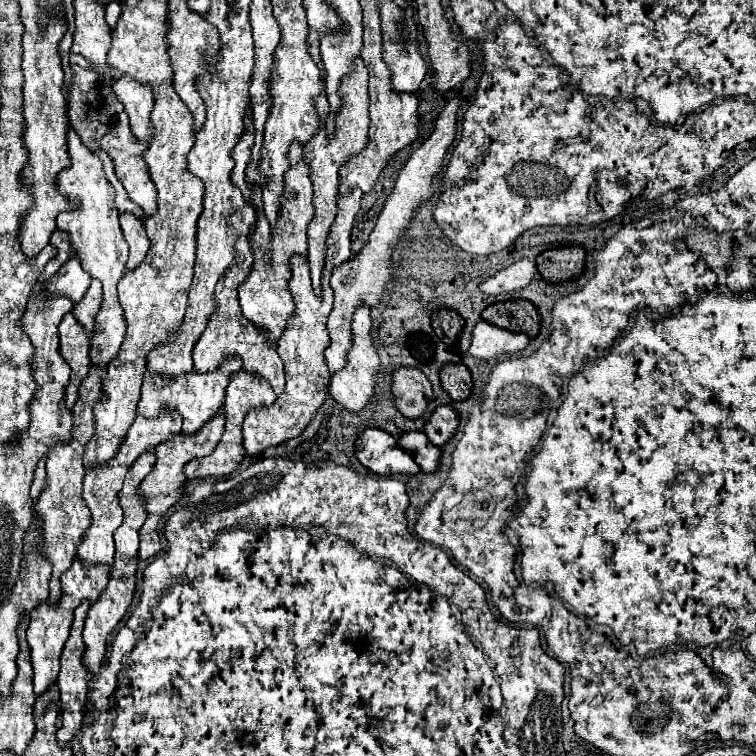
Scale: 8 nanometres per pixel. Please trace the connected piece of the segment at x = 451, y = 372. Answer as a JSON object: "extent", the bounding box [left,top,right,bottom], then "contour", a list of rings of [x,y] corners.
{"extent":[440,363,472,401],"contour":[[[448,363],[448,367],[440,371],[440,383],[442,383],[442,389],[454,401],[464,401],[472,389],[470,371],[466,365],[460,365],[460,363]]]}

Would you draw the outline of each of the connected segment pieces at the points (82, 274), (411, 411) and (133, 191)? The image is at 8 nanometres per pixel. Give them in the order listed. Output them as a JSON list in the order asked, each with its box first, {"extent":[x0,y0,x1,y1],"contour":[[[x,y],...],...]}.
[{"extent":[44,257,92,305],"contour":[[[72,257],[58,269],[56,275],[44,283],[44,291],[48,297],[68,297],[76,305],[84,297],[90,279],[92,277],[80,267],[80,261]]]},{"extent":[392,367,432,419],"contour":[[[400,367],[392,373],[392,395],[396,409],[404,417],[416,419],[424,413],[432,397],[432,385],[422,371],[416,371],[412,367]]]},{"extent":[98,111,156,215],"contour":[[[124,111],[120,115],[116,115],[114,125],[110,127],[110,131],[98,143],[100,143],[100,149],[104,149],[112,157],[114,173],[120,179],[120,183],[124,185],[126,193],[130,195],[130,199],[136,201],[144,209],[146,215],[154,215],[156,213],[156,187],[154,187],[154,183],[152,183],[152,179],[148,175],[148,167],[146,167],[144,157],[142,157],[142,153],[146,151],[146,145],[140,143],[132,135],[130,125],[128,125],[128,115]]]}]

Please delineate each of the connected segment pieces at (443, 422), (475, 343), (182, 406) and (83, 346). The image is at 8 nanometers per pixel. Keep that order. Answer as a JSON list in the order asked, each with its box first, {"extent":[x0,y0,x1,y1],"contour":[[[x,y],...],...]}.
[{"extent":[424,405,458,447],"contour":[[[442,405],[442,407],[436,407],[436,411],[428,417],[424,425],[424,433],[434,445],[442,447],[454,435],[456,427],[458,427],[456,411],[448,405]]]},{"extent":[470,321,528,359],"contour":[[[480,321],[472,331],[470,353],[478,359],[492,359],[506,353],[516,353],[528,345],[524,333],[510,333],[506,329],[494,327],[486,321]]]},{"extent":[138,355,240,435],"contour":[[[238,355],[224,359],[224,363],[220,367],[216,367],[216,371],[208,371],[208,373],[188,371],[180,379],[164,379],[164,375],[148,375],[148,371],[146,371],[144,383],[142,383],[142,399],[138,403],[138,413],[144,417],[156,417],[156,415],[160,415],[162,407],[180,411],[184,417],[182,433],[192,435],[194,431],[198,431],[206,421],[210,421],[218,413],[218,409],[224,401],[224,391],[230,383],[230,375],[236,371],[240,371]]]},{"extent":[58,313,90,411],"contour":[[[66,313],[62,323],[58,325],[58,337],[60,337],[60,355],[70,365],[70,383],[66,387],[66,407],[72,411],[80,381],[86,377],[90,367],[90,333],[76,323],[76,317],[72,313]]]}]

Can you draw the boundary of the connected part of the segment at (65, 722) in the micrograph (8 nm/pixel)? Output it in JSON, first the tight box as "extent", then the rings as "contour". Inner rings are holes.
{"extent":[58,603,92,747],"contour":[[[80,603],[80,607],[76,607],[74,611],[74,623],[72,623],[72,631],[68,637],[68,643],[62,651],[62,667],[60,667],[60,675],[58,675],[58,689],[60,689],[60,709],[62,709],[62,727],[58,729],[58,745],[66,747],[74,735],[78,735],[78,731],[82,729],[82,719],[84,719],[84,711],[86,711],[86,691],[88,691],[88,681],[92,679],[92,673],[86,669],[82,655],[86,651],[84,641],[82,641],[82,629],[84,629],[84,621],[86,621],[86,611],[88,611],[90,603]]]}

